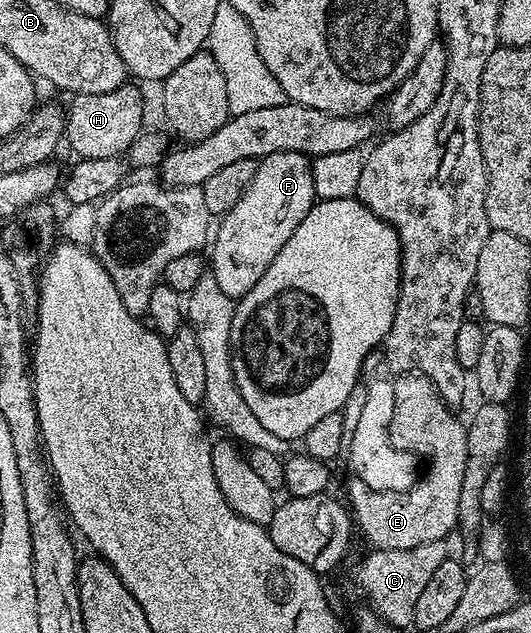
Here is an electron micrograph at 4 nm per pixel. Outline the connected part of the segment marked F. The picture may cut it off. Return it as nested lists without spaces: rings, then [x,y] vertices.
[[[276,153],[260,158],[257,162],[255,179],[251,181],[251,187],[247,187],[243,199],[239,199],[239,203],[235,203],[235,207],[231,207],[231,211],[227,211],[225,216],[220,218],[218,225],[221,226],[218,229],[216,226],[215,236],[211,241],[211,249],[213,245],[211,275],[215,279],[215,283],[219,283],[219,291],[223,291],[223,295],[234,299],[247,295],[251,291],[251,287],[255,287],[255,283],[259,283],[259,279],[263,279],[263,271],[267,271],[267,267],[271,267],[275,255],[279,255],[279,251],[283,251],[283,243],[287,243],[287,239],[291,239],[291,235],[295,235],[295,227],[299,227],[299,223],[303,223],[307,211],[313,209],[317,200],[313,161],[304,153]]]

